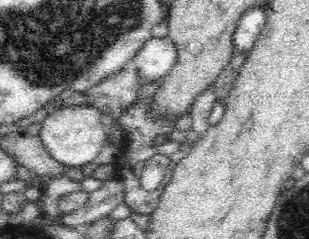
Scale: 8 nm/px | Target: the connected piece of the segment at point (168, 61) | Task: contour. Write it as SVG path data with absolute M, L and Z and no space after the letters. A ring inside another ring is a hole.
M151 38L134 56L135 69L143 84L163 78L173 68L177 58L175 44L167 38Z

